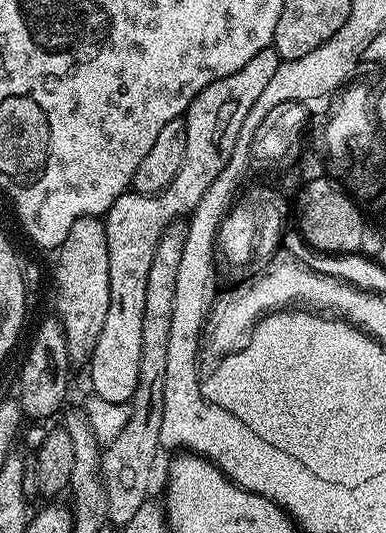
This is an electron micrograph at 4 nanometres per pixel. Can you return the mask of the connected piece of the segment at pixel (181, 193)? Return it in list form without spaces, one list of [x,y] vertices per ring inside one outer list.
[[[275,47],[262,49],[250,57],[238,73],[222,77],[188,107],[183,116],[186,125],[186,157],[182,157],[182,169],[178,177],[170,181],[165,191],[158,195],[140,195],[131,189],[119,195],[103,216],[106,225],[106,249],[110,249],[110,313],[102,324],[102,333],[90,360],[94,395],[103,401],[127,404],[132,398],[138,381],[138,359],[142,357],[142,305],[146,305],[146,276],[150,273],[150,261],[154,261],[154,249],[162,233],[181,217],[193,214],[198,201],[205,196],[222,172],[234,150],[238,132],[246,113],[254,109],[254,101],[266,90],[266,84],[278,73],[281,58]]]

